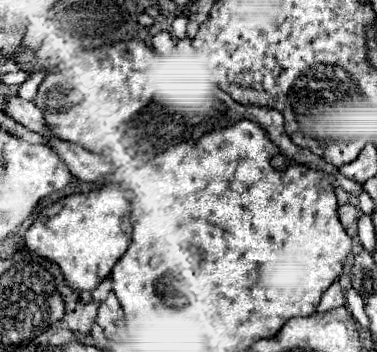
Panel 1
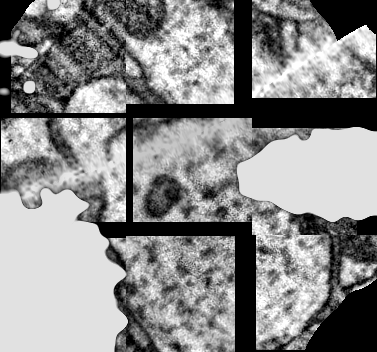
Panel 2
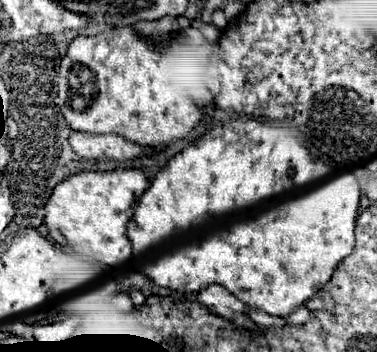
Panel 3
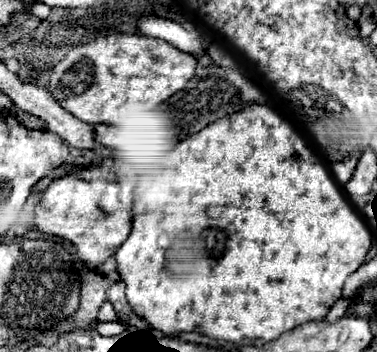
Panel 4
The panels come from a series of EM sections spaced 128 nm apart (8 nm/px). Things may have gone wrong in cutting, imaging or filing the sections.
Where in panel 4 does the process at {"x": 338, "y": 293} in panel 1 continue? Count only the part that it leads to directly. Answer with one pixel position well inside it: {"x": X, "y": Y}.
{"x": 338, "y": 312}

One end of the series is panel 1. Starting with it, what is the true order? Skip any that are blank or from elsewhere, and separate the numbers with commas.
1, 4, 3, 2

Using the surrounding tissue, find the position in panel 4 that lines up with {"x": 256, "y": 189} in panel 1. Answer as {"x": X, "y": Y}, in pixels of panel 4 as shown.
{"x": 276, "y": 185}

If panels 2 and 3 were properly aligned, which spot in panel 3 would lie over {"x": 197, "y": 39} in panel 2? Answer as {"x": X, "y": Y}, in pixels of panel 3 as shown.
{"x": 140, "y": 63}

